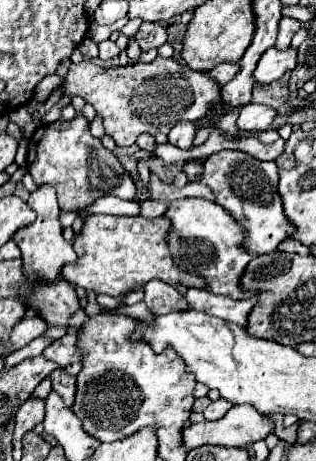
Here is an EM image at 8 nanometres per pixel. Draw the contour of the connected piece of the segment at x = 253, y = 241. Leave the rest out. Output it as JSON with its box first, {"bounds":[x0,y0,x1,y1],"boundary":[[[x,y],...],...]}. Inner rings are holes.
{"bounds":[199,150,295,252],"boundary":[[[223,150],[209,156],[207,164],[203,164],[203,176],[199,182],[207,184],[215,192],[215,200],[245,228],[249,234],[245,248],[249,252],[275,252],[275,248],[295,232],[293,222],[283,212],[283,202],[277,192],[279,176],[275,162],[261,162],[239,150]]]}

